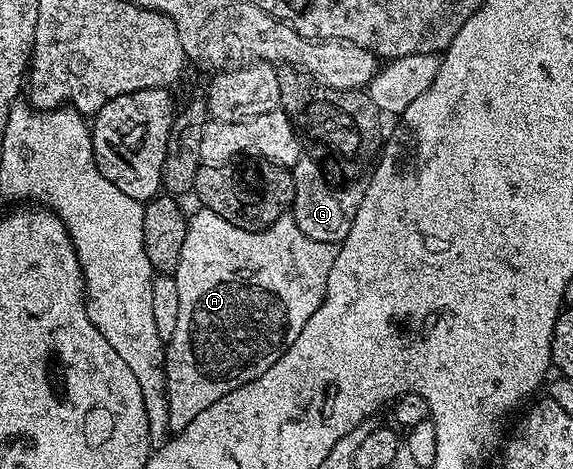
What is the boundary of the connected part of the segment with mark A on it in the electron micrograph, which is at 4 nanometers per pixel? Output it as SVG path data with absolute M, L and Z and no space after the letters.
M201 207L198 210L198 213L194 217L192 214L187 221L187 235L183 239L183 251L175 274L179 287L179 319L175 323L175 331L167 339L167 348L165 349L165 386L169 400L169 428L173 431L187 427L190 417L199 415L199 411L211 407L211 403L215 403L219 399L223 399L223 395L235 391L235 387L255 380L268 365L273 365L289 350L291 343L295 343L295 339L299 339L299 331L303 331L307 319L311 319L311 315L315 315L315 311L323 303L327 291L327 275L331 275L331 263L335 263L335 255L338 251L337 245L307 239L303 235L303 231L299 231L292 216L289 215L266 224L264 227L244 229L227 223L227 219L215 215L209 209Z

